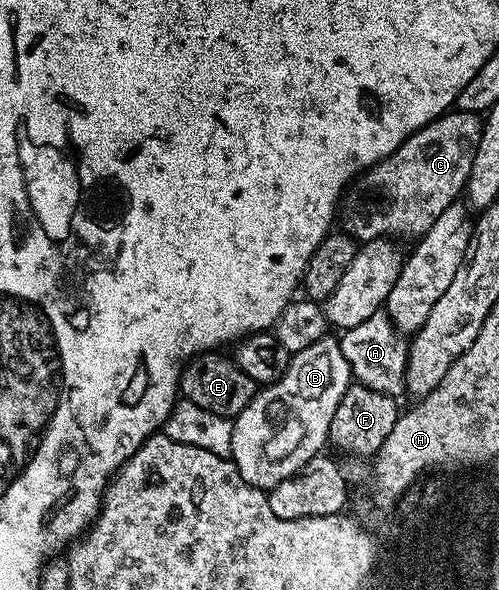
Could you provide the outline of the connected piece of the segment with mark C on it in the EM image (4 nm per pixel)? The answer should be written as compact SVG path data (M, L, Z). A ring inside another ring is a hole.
M450 110L408 136L391 155L365 169L345 189L339 205L340 231L349 233L358 242L398 238L397 236L424 236L427 230L431 230L431 226L435 226L439 214L443 214L447 206L458 203L459 197L464 193L471 174L471 162L475 162L482 123L482 117L476 112Z

